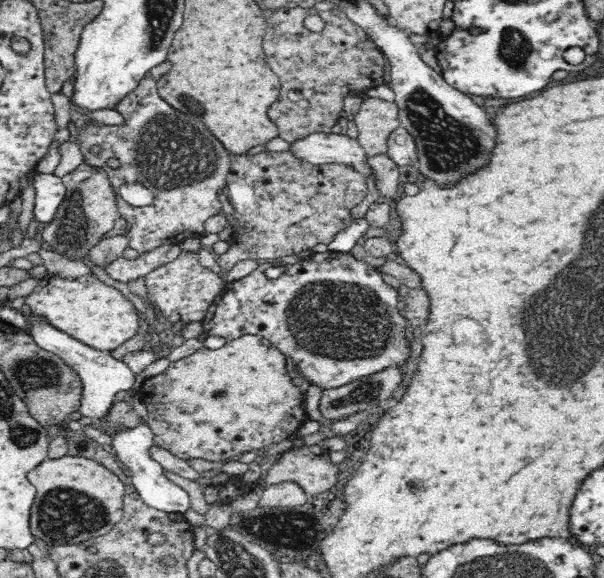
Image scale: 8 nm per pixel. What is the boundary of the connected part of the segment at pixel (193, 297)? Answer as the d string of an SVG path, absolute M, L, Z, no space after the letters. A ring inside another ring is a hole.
M182 252L173 262L149 272L147 287L151 301L161 309L161 319L179 326L202 321L213 299L225 288L225 281L199 262L196 252Z

